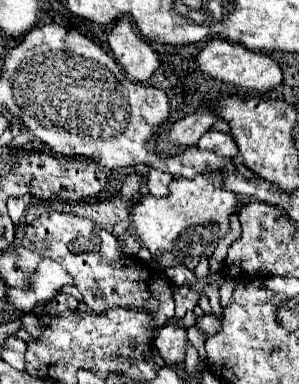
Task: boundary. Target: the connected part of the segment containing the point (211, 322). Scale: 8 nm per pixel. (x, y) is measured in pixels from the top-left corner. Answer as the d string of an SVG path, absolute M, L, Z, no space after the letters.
M205 313L205 315L197 317L197 325L201 327L203 335L209 335L209 333L213 335L213 333L217 333L221 329L221 317L217 317L213 313Z

